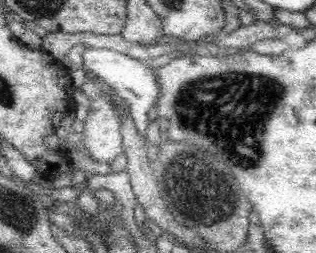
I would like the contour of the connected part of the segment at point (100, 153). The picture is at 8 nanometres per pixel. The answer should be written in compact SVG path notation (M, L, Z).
M90 77L81 86L81 90L91 100L91 107L83 122L80 149L106 168L112 160L124 152L120 136L120 118L116 115L115 108L108 103L107 96L103 94L104 90L109 89L104 81Z

